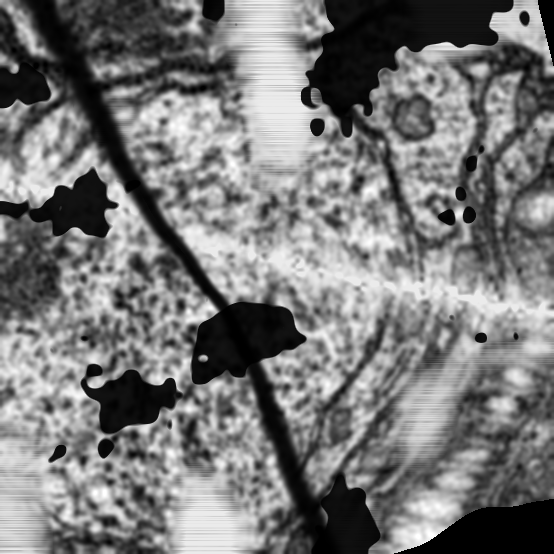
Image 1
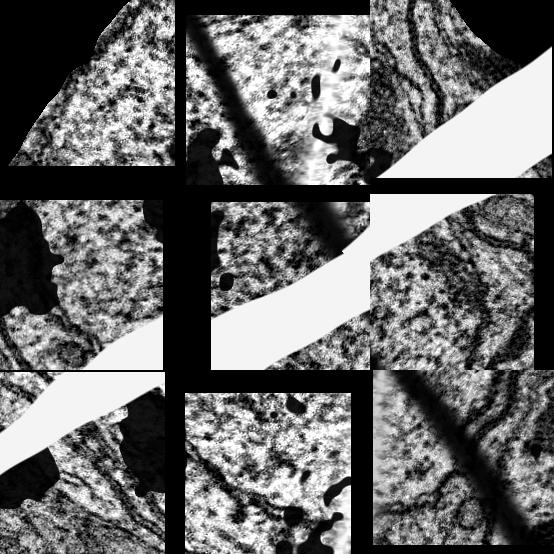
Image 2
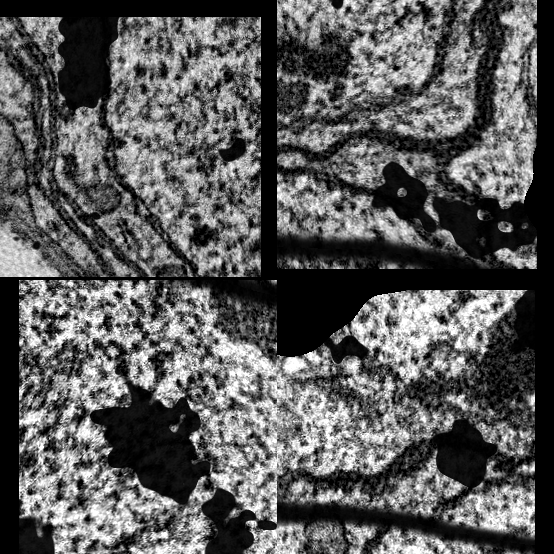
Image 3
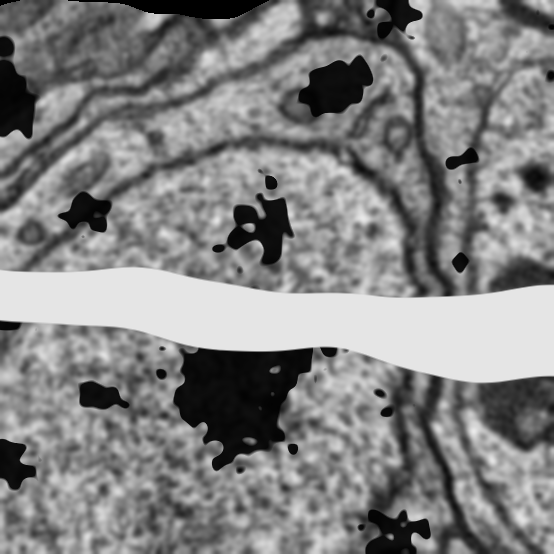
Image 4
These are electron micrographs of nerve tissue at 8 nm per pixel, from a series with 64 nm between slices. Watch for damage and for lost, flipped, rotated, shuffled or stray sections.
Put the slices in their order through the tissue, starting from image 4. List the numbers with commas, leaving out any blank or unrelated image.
4, 2, 1, 3

